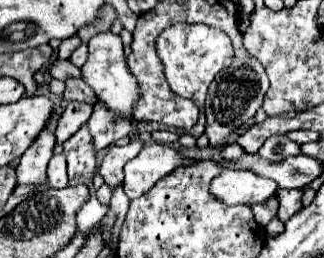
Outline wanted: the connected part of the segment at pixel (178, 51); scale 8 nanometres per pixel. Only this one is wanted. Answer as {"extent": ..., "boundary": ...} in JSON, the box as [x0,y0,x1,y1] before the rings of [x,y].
{"extent":[156,24,234,136],"boundary":[[[174,24],[158,36],[156,48],[158,48],[160,60],[164,62],[164,74],[166,74],[166,80],[170,84],[172,92],[178,96],[186,96],[188,100],[192,100],[198,106],[200,110],[198,122],[194,128],[190,128],[186,132],[192,136],[200,136],[204,132],[206,124],[204,104],[208,84],[220,74],[220,70],[230,66],[230,62],[234,58],[232,42],[222,30],[206,26],[206,24]]]}

